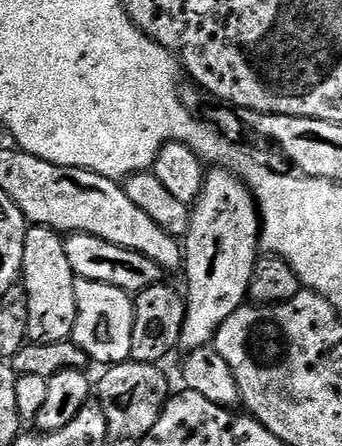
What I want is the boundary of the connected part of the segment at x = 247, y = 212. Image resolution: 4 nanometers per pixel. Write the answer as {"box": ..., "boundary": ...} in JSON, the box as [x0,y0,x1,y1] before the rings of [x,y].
{"box":[179,166,262,350],"boundary":[[[216,166],[216,168],[207,173],[204,177],[204,185],[202,186],[198,198],[190,205],[192,213],[188,219],[188,233],[182,238],[182,273],[188,279],[188,292],[186,291],[186,318],[182,326],[182,334],[180,335],[179,347],[184,350],[194,348],[207,348],[215,341],[216,332],[222,326],[222,322],[226,318],[230,318],[230,314],[234,314],[234,310],[238,310],[240,305],[249,299],[248,287],[250,286],[250,274],[254,274],[254,266],[258,259],[258,253],[261,251],[262,245],[260,242],[260,210],[256,207],[256,199],[252,197],[252,190],[244,183],[243,179],[235,171],[227,172],[227,167]]]}

